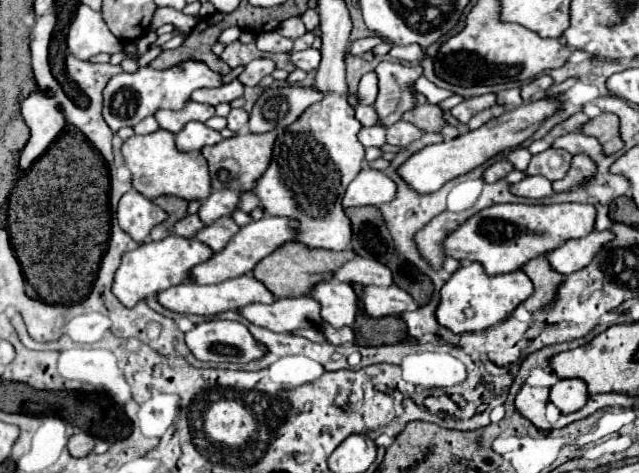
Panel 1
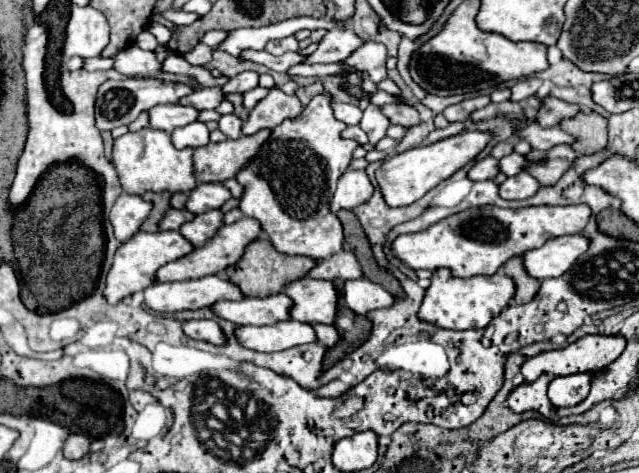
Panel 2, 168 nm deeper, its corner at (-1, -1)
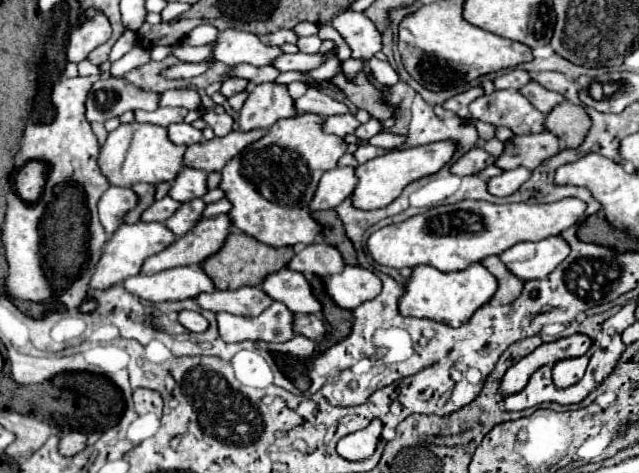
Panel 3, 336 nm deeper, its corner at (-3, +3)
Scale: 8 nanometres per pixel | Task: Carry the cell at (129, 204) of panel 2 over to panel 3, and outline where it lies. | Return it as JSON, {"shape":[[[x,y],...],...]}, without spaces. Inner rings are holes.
{"shape":[[[110,186],[104,196],[98,202],[98,212],[100,212],[100,222],[104,230],[112,236],[114,228],[122,224],[122,216],[130,212],[138,204],[138,194],[132,188],[116,188]]]}

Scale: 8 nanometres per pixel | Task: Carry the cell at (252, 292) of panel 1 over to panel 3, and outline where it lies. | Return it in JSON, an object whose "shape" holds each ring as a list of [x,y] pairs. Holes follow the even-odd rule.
{"shape":[[[198,266],[170,268],[154,276],[138,274],[124,280],[124,288],[134,296],[154,304],[196,298],[202,292],[216,292],[210,276],[206,276],[206,272],[202,272]]]}

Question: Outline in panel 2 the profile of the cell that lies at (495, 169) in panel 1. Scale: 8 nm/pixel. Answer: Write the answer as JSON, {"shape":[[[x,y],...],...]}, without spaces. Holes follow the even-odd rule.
{"shape":[[[488,156],[488,158],[484,158],[484,160],[478,160],[478,162],[468,170],[468,178],[474,180],[474,182],[476,182],[476,180],[490,180],[490,178],[494,178],[498,172],[500,172],[498,160],[492,158],[492,156]]]}

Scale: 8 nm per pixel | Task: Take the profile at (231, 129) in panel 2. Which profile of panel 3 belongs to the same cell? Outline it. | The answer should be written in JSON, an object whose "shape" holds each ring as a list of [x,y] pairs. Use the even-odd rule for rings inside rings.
{"shape":[[[208,112],[208,114],[204,114],[202,118],[210,124],[210,128],[214,130],[216,136],[226,136],[228,132],[232,132],[232,124],[234,124],[234,120],[232,120],[232,116],[226,114],[226,112],[224,112],[224,114]]]}

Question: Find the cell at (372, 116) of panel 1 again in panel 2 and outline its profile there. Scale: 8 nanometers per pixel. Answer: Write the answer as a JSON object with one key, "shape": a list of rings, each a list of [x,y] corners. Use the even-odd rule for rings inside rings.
{"shape":[[[332,102],[332,110],[336,120],[344,122],[344,124],[358,124],[362,110],[356,104],[340,104],[340,102]]]}

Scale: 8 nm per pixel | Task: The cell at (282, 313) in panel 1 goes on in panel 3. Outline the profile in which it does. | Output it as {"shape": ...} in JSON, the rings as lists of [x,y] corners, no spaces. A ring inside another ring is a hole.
{"shape":[[[244,286],[238,290],[216,290],[212,294],[196,296],[196,302],[202,310],[210,312],[230,312],[236,316],[258,316],[274,300],[262,292],[258,286]]]}

